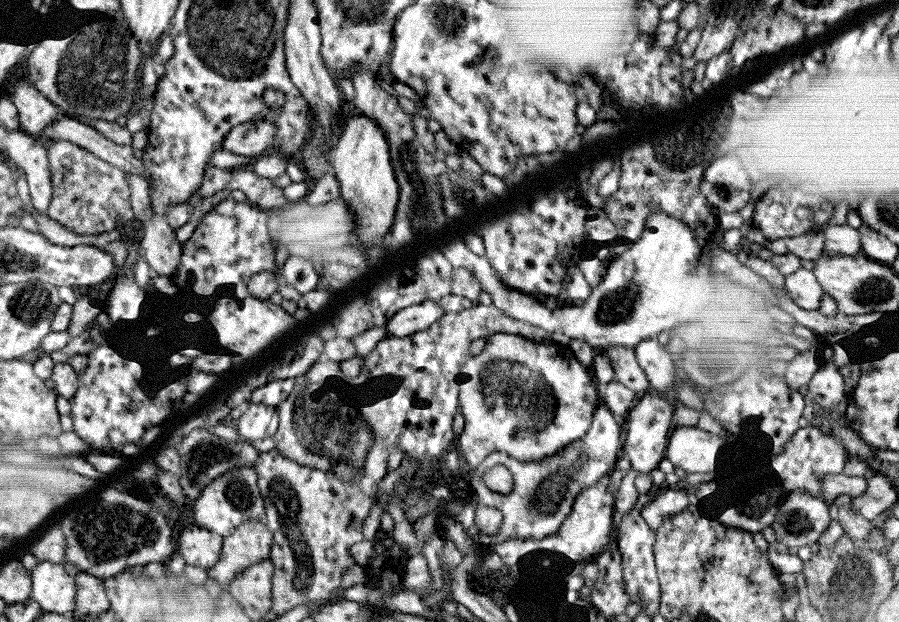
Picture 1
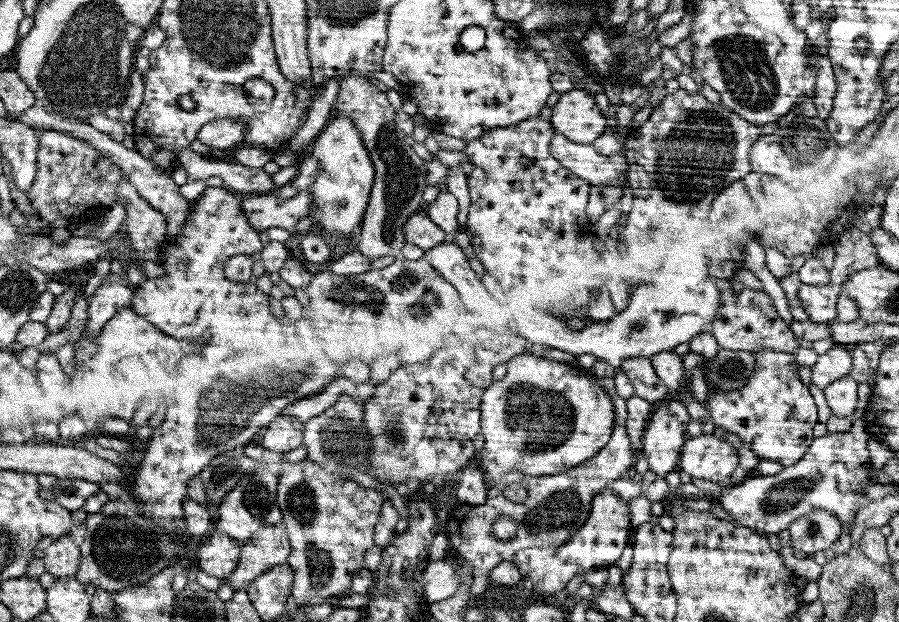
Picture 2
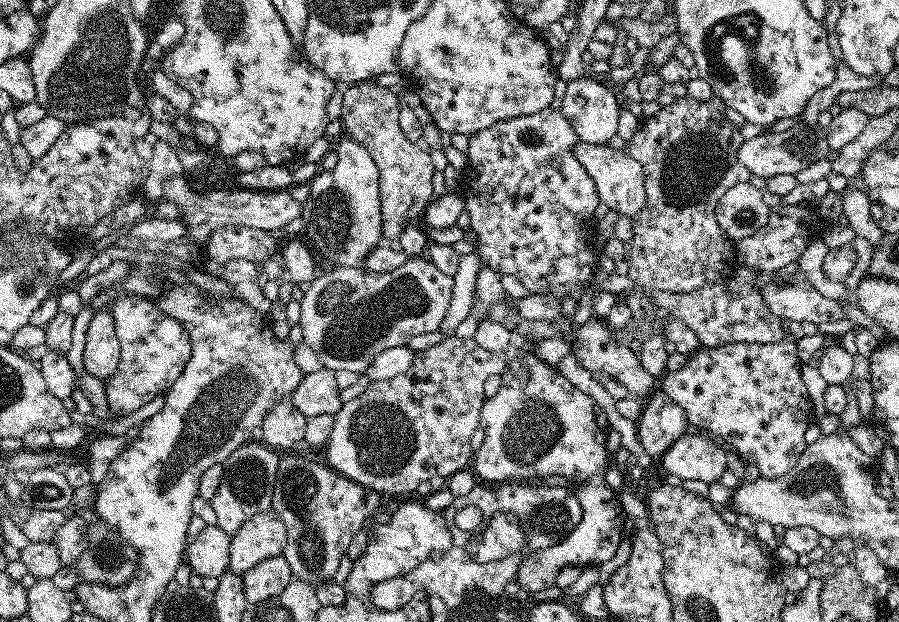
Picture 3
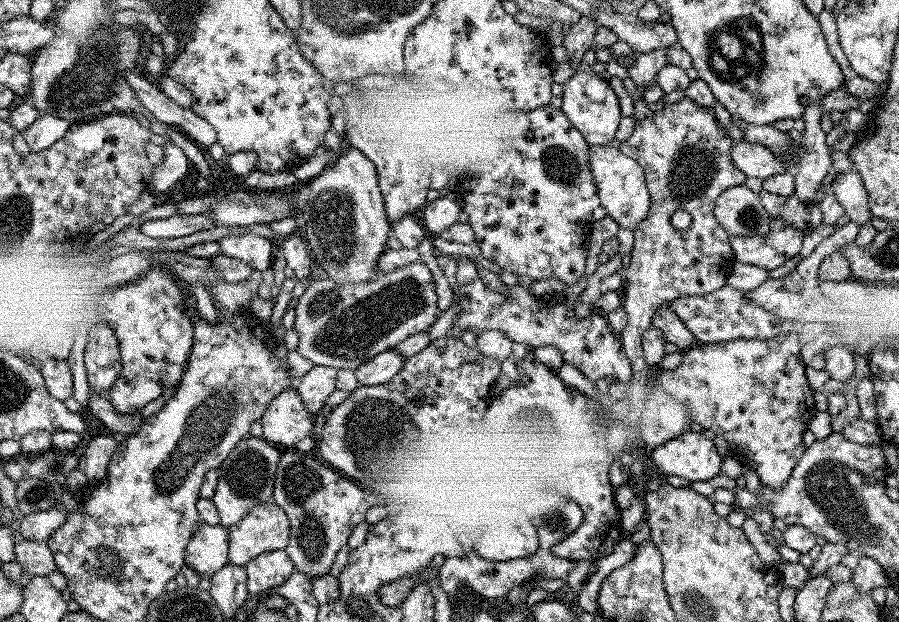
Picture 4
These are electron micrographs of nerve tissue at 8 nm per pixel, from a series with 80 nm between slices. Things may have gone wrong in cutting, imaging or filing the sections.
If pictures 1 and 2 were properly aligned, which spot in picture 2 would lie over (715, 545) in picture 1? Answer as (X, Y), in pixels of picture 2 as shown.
(729, 553)

